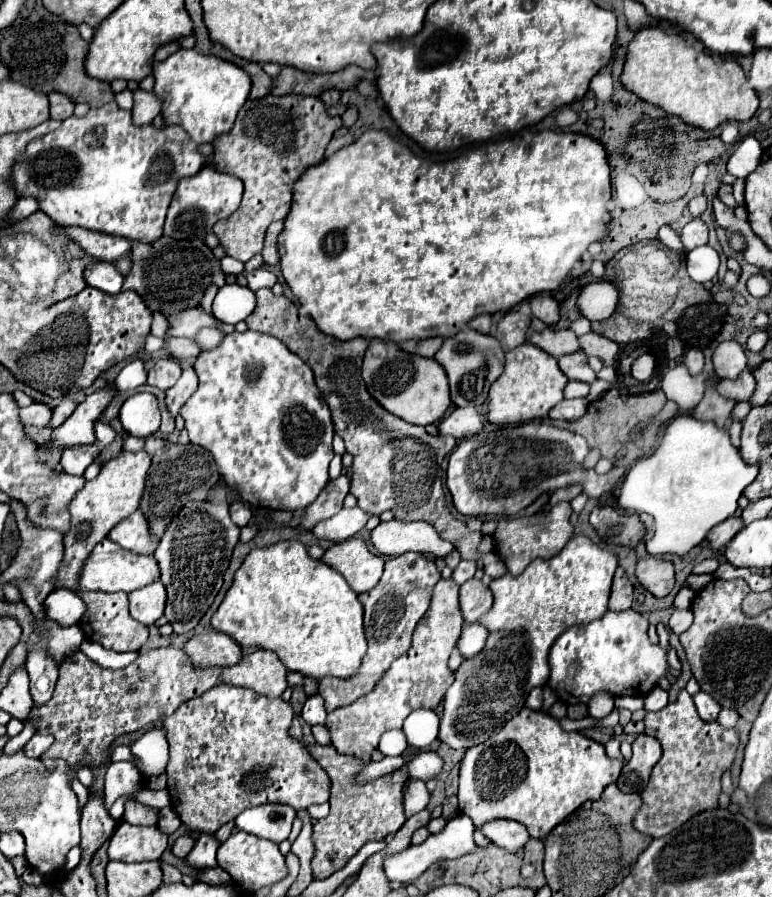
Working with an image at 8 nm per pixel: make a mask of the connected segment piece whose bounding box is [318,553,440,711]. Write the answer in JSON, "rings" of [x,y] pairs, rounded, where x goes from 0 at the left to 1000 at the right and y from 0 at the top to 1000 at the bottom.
{"rings":[[[541,616],[516,619],[497,628],[497,639],[490,652],[464,663],[472,674],[472,706],[477,712],[477,726],[469,735],[464,750],[459,750],[451,757],[440,757],[440,755],[412,757],[412,773],[420,777],[425,793],[448,788],[459,784],[464,777],[474,775],[487,764],[495,748],[500,748],[510,735],[516,735],[531,724],[536,699],[549,688],[557,674],[560,657],[567,650],[567,645],[570,645],[570,637],[565,634],[562,625]]]}

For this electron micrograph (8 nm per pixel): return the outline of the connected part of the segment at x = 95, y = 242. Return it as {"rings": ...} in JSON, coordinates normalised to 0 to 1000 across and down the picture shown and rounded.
{"rings":[[[83,253],[83,260],[101,271],[117,287],[127,291],[153,291],[155,287],[168,282],[168,269],[163,264],[148,264],[117,255],[101,255],[101,253]]]}

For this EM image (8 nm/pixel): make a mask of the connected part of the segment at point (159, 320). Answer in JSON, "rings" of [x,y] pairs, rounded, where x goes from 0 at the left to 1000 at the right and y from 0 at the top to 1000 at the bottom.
{"rings":[[[202,347],[198,350],[194,371],[202,376],[212,377],[215,367],[218,367],[218,362],[215,362],[215,353],[212,353],[207,347]]]}

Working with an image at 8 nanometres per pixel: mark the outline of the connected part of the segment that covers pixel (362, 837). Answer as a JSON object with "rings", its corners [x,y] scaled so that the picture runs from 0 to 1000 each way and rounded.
{"rings":[[[394,828],[399,839],[412,848],[412,853],[425,862],[430,871],[427,880],[427,906],[422,913],[415,913],[407,918],[407,929],[404,929],[404,940],[407,940],[407,955],[404,955],[404,971],[407,980],[425,980],[433,971],[443,969],[459,953],[461,949],[477,940],[477,938],[495,938],[500,931],[513,929],[523,915],[523,891],[521,891],[521,880],[523,873],[528,871],[528,857],[521,855],[500,866],[492,866],[479,873],[461,873],[461,864],[474,855],[472,848],[443,842],[438,839],[430,831],[399,831]]]}

